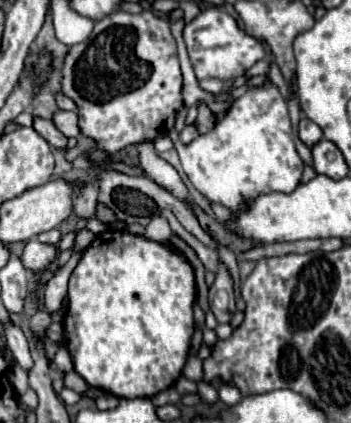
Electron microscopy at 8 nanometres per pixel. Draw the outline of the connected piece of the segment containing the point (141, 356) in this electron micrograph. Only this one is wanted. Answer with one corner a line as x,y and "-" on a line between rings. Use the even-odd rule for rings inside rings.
104,231
96,235
96,239
82,251
68,287
64,335
76,373
82,375
88,385
126,399
154,397
156,393
172,387
182,375
182,367
188,357
194,333
194,303
194,269
180,251
128,231

